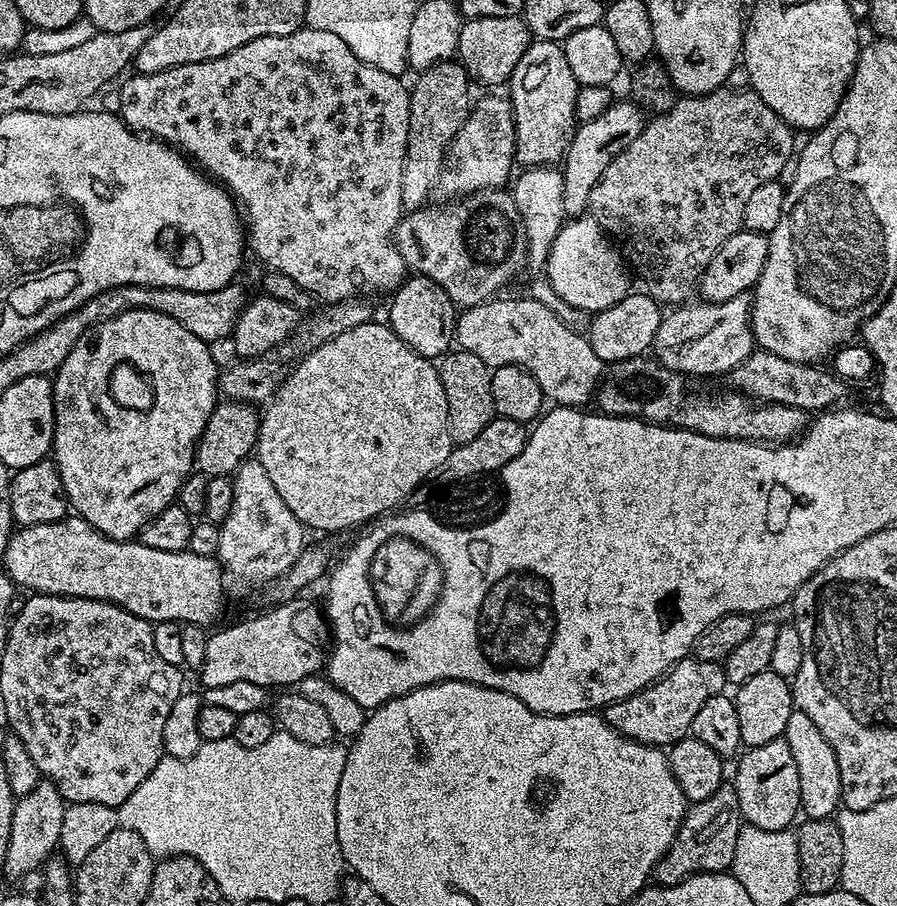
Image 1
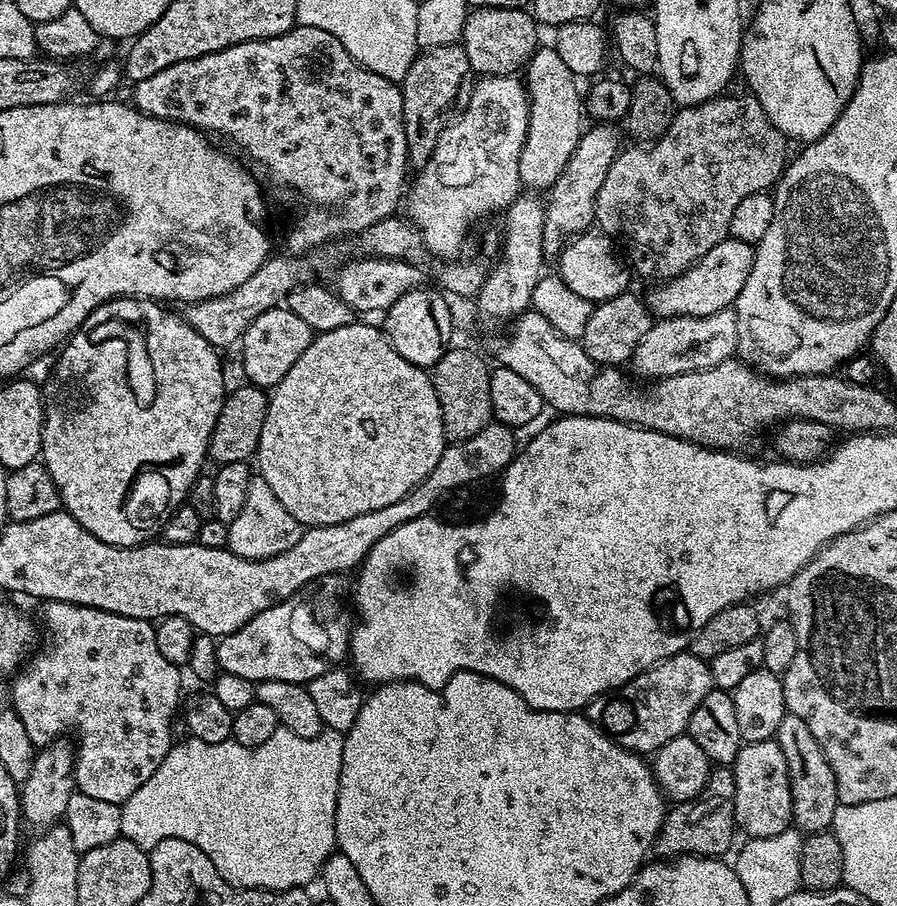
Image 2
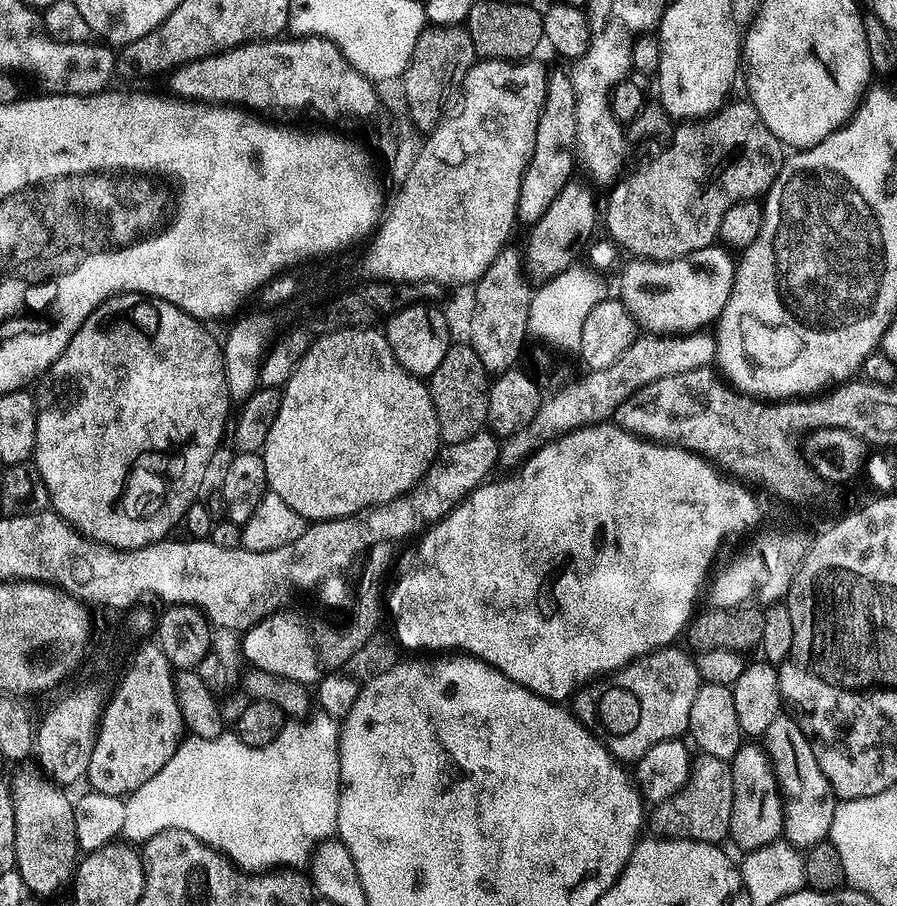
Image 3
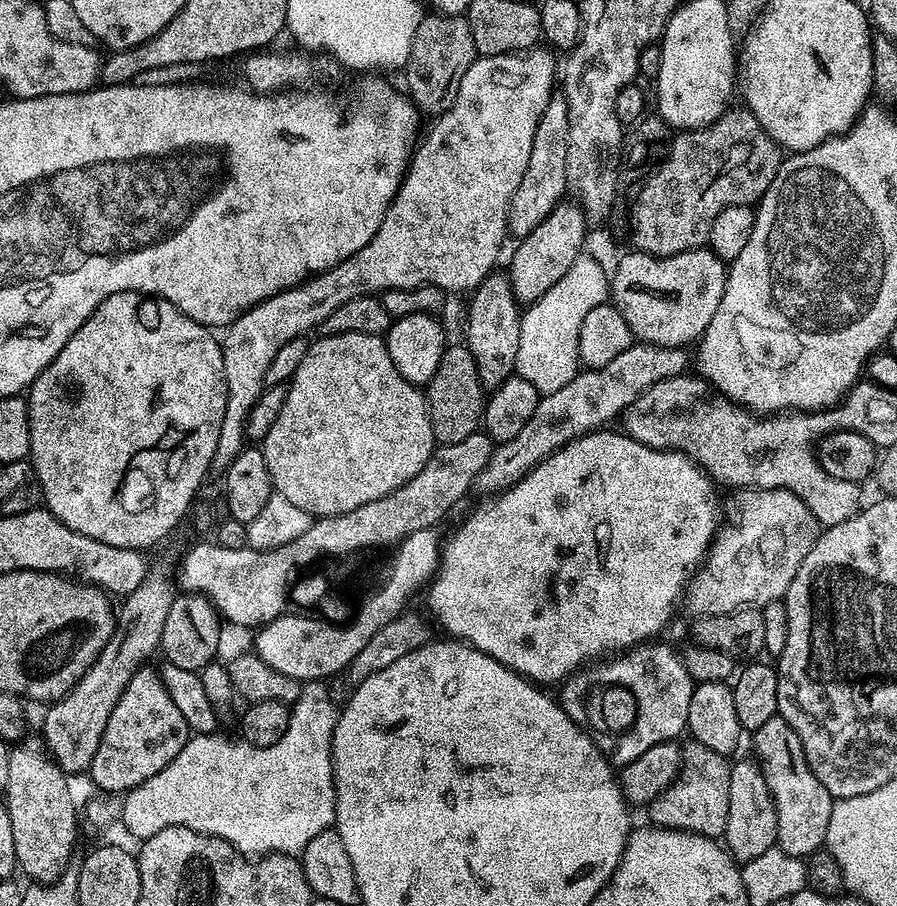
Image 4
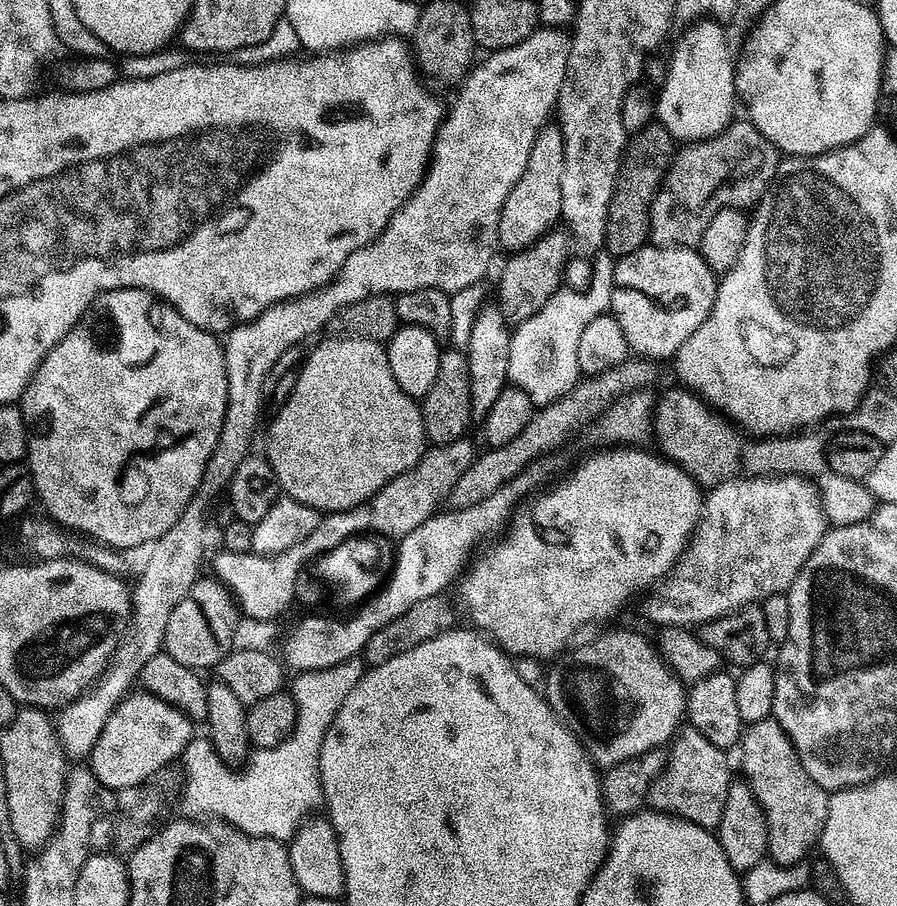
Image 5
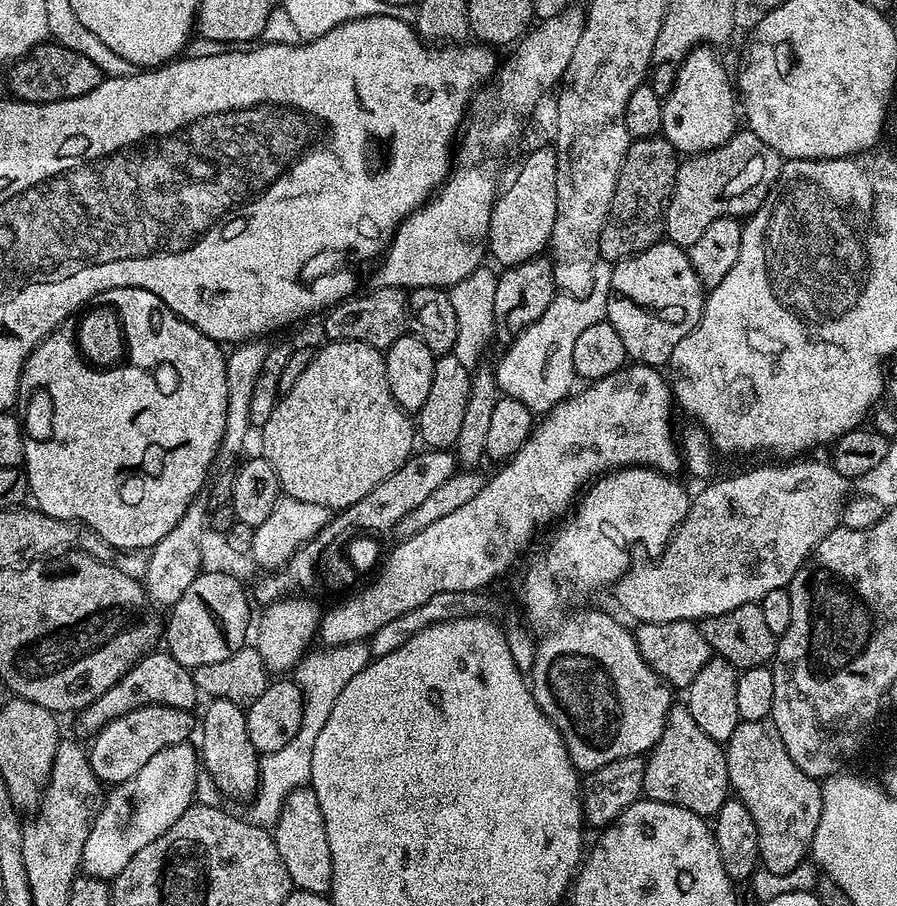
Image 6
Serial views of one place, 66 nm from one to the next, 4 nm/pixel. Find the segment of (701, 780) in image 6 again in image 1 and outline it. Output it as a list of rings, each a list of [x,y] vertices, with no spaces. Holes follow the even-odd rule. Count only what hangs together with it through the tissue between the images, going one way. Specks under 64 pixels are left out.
[[[731,783],[720,785],[710,798],[695,801],[684,813],[672,848],[656,863],[654,876],[661,884],[676,884],[696,872],[726,872],[734,862],[734,846],[742,827],[738,794]]]

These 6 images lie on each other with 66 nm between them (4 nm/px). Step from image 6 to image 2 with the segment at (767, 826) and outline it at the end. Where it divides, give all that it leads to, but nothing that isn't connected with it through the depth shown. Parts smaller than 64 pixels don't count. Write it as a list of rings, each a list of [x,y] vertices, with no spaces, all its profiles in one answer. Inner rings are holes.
[[[786,714],[778,726],[774,739],[778,746],[782,746],[788,763],[793,798],[792,819],[795,827],[804,834],[829,831],[838,807],[838,790],[834,770],[830,770],[830,762],[826,762],[814,734],[810,734],[810,726],[806,726],[802,718]]]

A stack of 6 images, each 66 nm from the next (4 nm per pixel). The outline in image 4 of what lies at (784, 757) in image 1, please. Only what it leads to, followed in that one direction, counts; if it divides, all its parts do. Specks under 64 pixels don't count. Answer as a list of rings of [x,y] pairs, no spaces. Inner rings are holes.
[[[751,759],[735,761],[732,764],[729,795],[729,815],[722,840],[738,864],[753,861],[766,850],[775,847],[777,838],[777,812],[774,810],[772,796],[765,784],[759,765]]]

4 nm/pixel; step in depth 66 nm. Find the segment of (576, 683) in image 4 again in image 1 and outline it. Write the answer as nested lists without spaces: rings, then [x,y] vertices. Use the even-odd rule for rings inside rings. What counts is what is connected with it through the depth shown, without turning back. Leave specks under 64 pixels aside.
[[[685,658],[677,662],[674,667],[668,669],[649,688],[643,688],[641,692],[630,694],[625,700],[619,700],[608,705],[607,708],[603,709],[602,715],[612,729],[616,732],[621,732],[626,738],[636,740],[640,744],[671,746],[676,741],[685,739],[691,733],[694,714],[698,714],[698,709],[709,698],[721,695],[725,688],[723,663],[715,664],[714,662],[702,662],[695,658]]]

